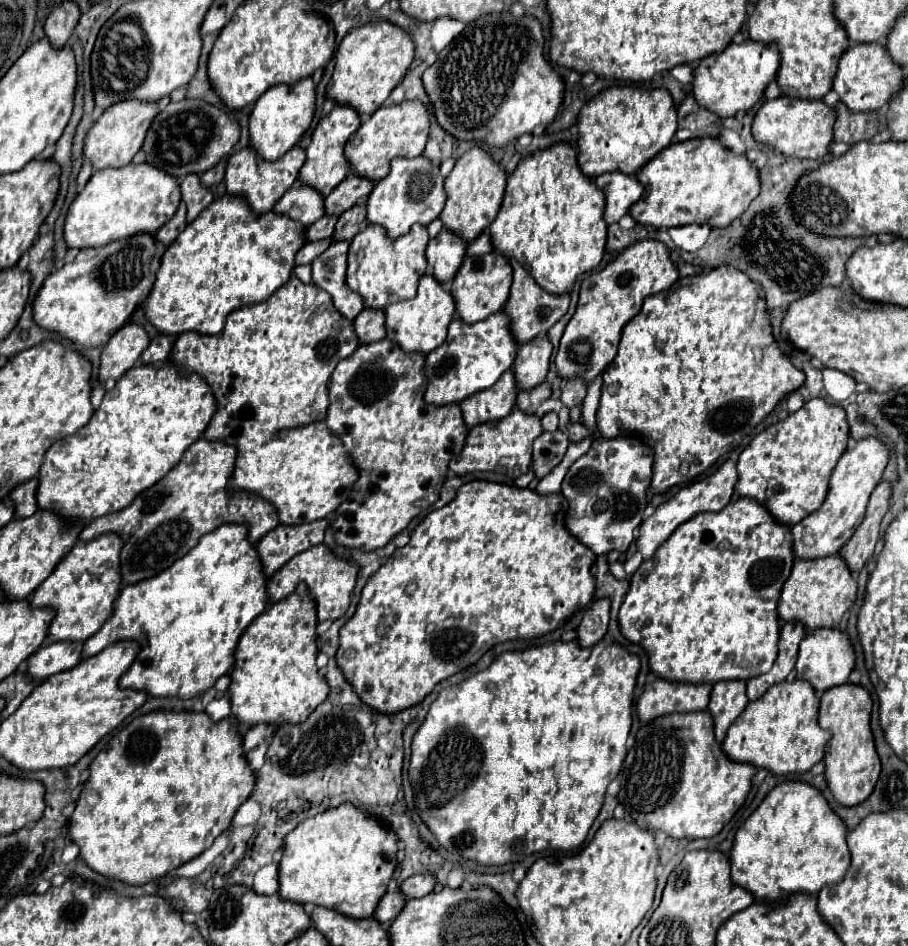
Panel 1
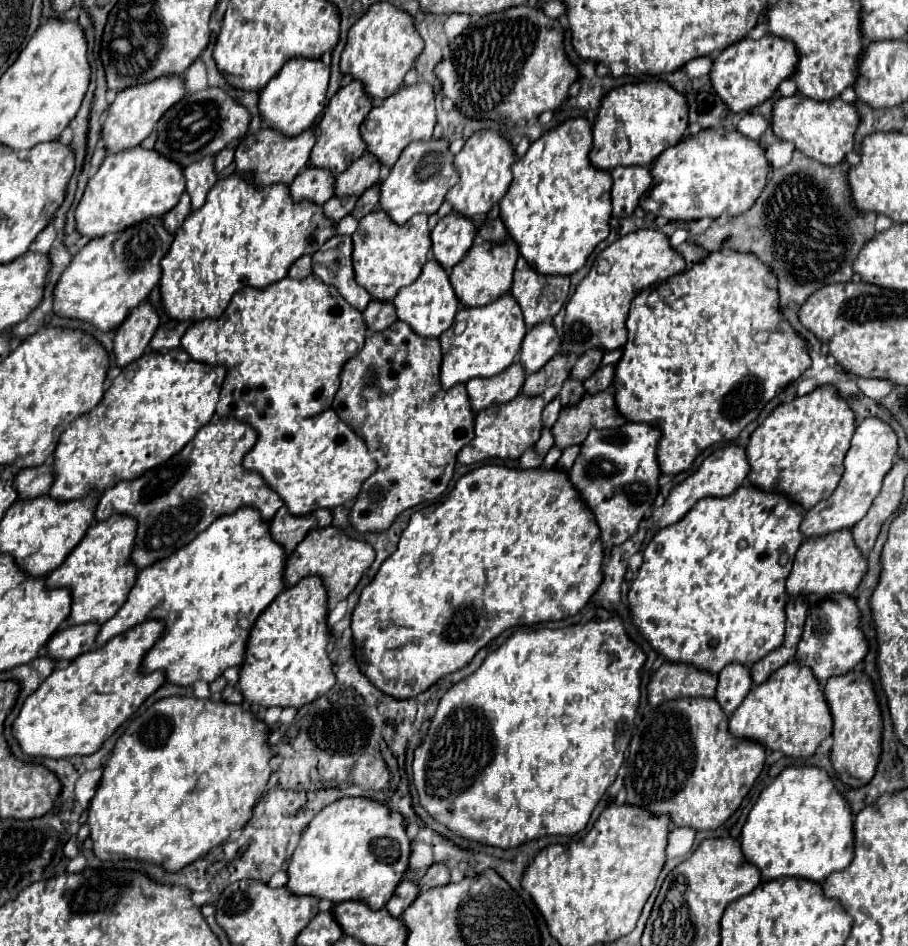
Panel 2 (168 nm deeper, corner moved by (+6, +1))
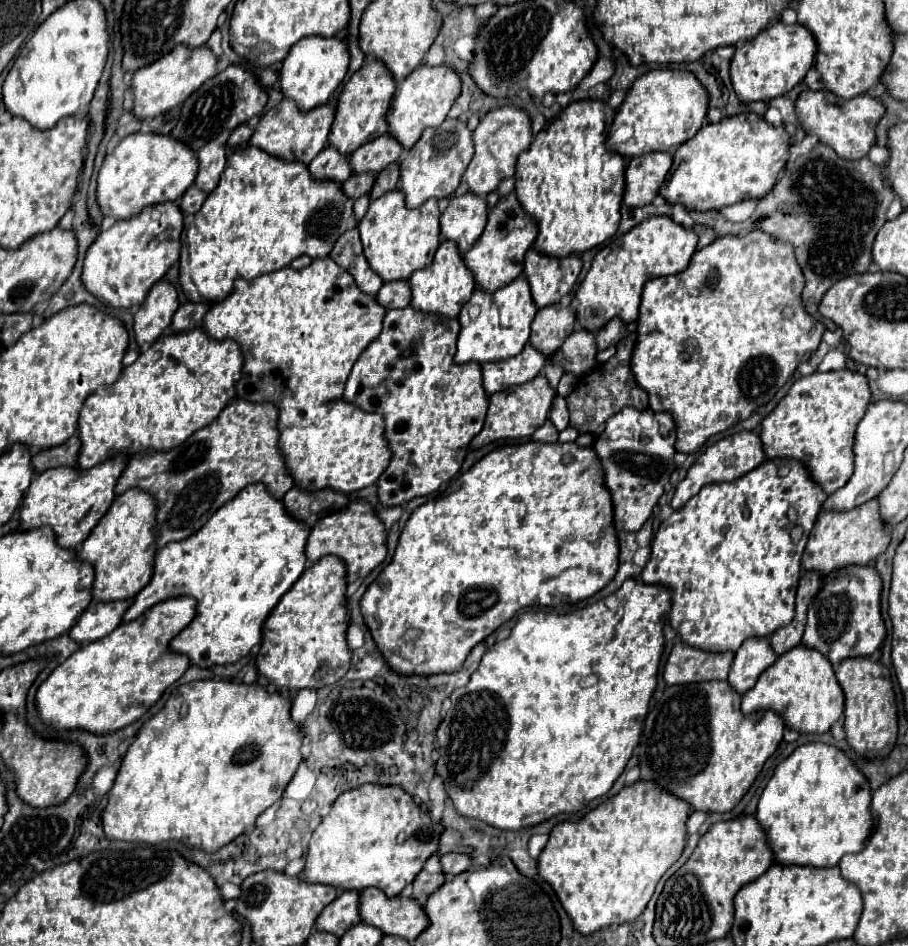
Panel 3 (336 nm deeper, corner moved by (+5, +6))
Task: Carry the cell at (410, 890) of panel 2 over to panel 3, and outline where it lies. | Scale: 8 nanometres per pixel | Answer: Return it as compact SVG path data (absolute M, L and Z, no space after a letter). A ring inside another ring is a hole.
M423 869L421 875L415 879L415 883L411 885L411 889L413 889L411 897L417 899L419 903L425 903L429 899L429 895L435 893L443 883L445 883L445 873L441 869L435 873L429 873Z

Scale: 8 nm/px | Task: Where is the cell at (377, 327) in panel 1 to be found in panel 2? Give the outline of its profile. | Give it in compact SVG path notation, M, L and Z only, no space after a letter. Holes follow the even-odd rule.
M372 300L368 304L368 308L362 312L364 316L364 322L368 326L370 332L382 332L386 330L390 324L396 322L396 316L394 316L394 304L392 302L378 302L378 300Z

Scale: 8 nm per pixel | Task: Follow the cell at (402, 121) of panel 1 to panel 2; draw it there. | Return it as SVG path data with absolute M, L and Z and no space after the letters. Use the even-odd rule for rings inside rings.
M428 84L402 86L396 94L388 96L384 102L374 106L370 114L364 118L360 126L362 140L366 142L366 152L378 158L382 166L392 166L400 152L414 140L426 140L432 136L436 126L436 108L434 108L434 92Z

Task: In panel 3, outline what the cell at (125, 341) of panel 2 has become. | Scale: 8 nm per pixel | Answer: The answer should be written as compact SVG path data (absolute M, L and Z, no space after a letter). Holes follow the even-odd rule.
M161 279L149 291L145 303L135 313L135 337L137 345L143 343L151 345L159 339L159 335L171 325L171 319L179 307L177 289L167 281Z

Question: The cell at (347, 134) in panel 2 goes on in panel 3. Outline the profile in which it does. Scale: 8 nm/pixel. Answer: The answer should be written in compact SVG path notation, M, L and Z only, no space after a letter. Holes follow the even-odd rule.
M365 59L365 65L347 81L337 101L335 121L329 133L329 145L337 147L339 153L351 155L361 145L383 135L387 131L387 109L395 93L395 77L379 59Z

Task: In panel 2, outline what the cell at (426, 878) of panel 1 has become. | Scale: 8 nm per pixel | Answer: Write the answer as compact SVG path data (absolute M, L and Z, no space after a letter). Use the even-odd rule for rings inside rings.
M432 864L428 868L428 872L416 882L416 886L420 890L430 890L430 888L436 888L436 886L444 886L446 882L450 882L448 868L444 864Z

